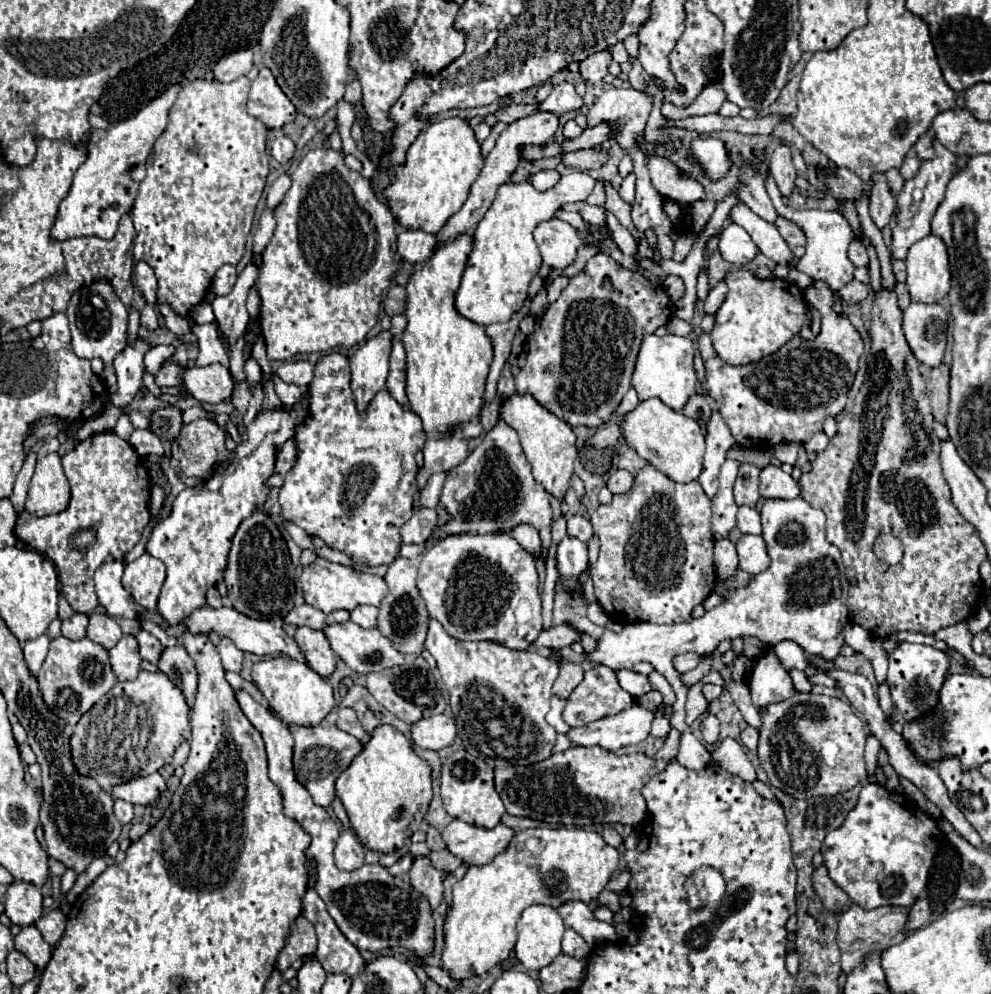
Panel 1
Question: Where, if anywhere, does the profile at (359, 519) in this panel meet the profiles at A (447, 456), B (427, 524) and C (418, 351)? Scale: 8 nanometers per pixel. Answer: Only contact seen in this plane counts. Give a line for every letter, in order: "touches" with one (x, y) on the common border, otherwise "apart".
A: touches (416, 480)
B: touches (401, 526)
C: touches (419, 418)

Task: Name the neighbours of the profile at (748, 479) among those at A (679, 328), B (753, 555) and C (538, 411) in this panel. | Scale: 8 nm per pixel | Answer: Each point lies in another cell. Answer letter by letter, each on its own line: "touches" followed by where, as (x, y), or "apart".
A: apart
B: apart
C: apart

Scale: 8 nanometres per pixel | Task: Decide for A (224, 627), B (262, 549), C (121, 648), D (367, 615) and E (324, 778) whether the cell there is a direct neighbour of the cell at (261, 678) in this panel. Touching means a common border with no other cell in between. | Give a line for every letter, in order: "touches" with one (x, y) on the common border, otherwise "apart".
A: touches (285, 654)
B: apart
C: apart
D: apart
E: touches (309, 726)

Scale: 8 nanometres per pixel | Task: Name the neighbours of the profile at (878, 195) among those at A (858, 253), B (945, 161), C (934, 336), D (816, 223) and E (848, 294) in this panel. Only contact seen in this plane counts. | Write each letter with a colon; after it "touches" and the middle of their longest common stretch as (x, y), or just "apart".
A: apart
B: touches (895, 205)
C: apart
D: apart
E: apart

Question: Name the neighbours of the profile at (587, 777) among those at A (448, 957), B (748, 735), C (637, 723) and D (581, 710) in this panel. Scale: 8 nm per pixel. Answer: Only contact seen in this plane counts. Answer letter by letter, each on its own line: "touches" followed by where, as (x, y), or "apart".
A: touches (574, 825)
B: apart
C: touches (595, 745)
D: apart

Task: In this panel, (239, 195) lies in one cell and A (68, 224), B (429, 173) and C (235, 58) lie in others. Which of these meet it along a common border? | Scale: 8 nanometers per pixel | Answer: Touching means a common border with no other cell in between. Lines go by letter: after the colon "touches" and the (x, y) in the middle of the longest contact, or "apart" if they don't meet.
A: touches (153, 149)
B: apart
C: touches (228, 81)

